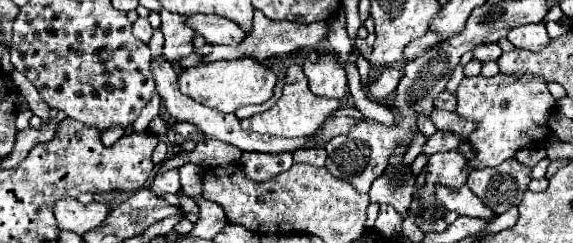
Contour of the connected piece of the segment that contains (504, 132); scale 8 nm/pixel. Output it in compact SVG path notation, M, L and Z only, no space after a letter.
M512 75L464 79L456 91L456 101L456 113L466 121L476 123L476 129L466 137L476 151L476 157L466 163L470 165L470 171L500 165L502 161L514 157L518 149L544 143L546 135L550 135L548 121L556 103L546 87L546 81L518 79Z

